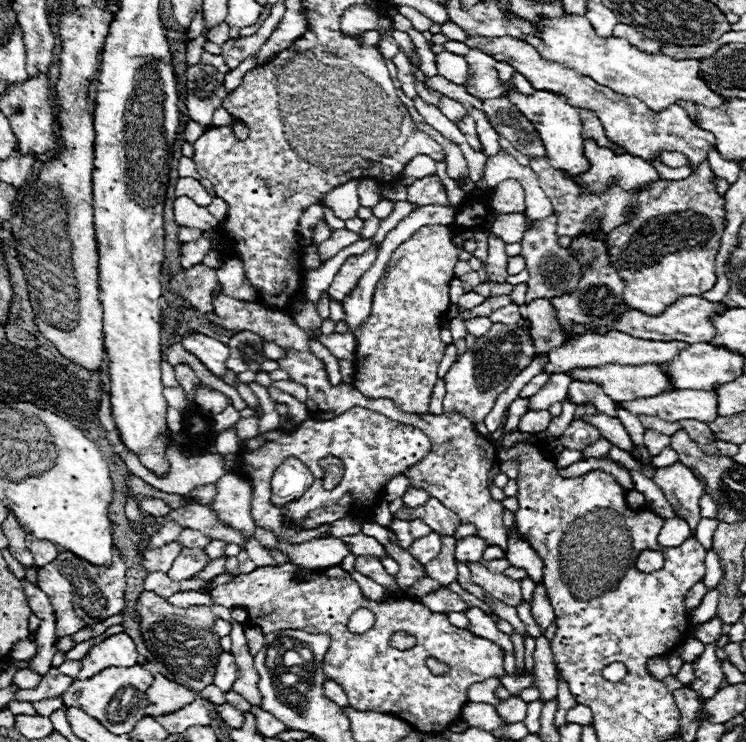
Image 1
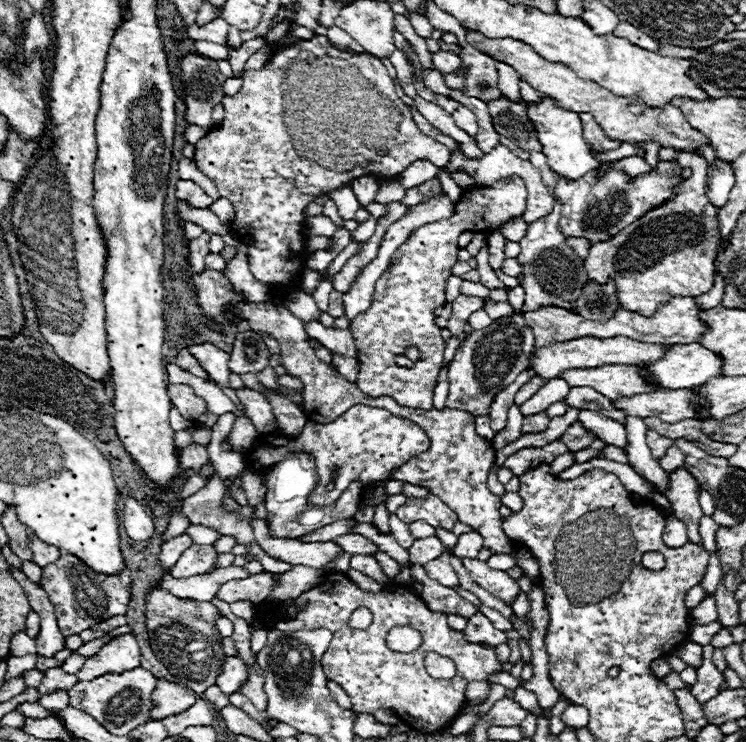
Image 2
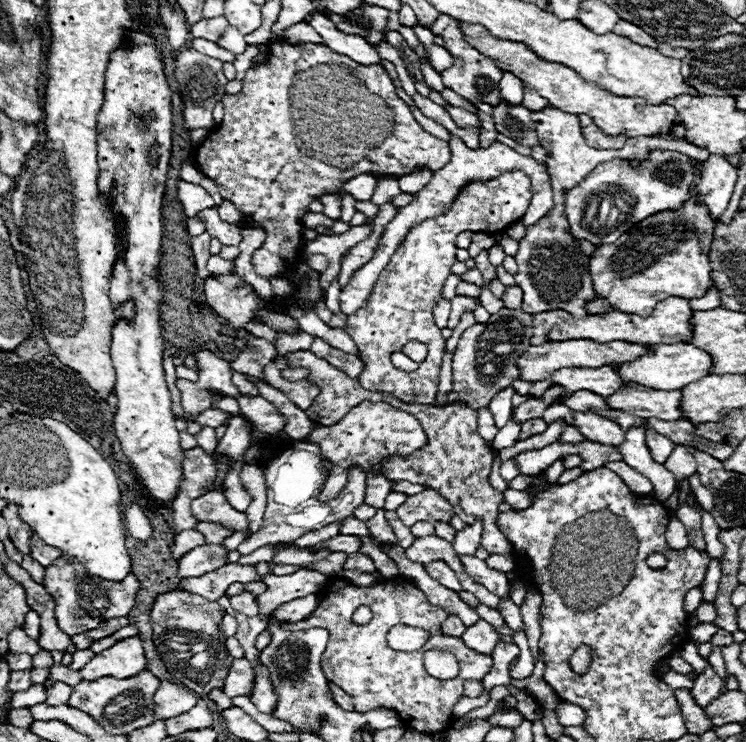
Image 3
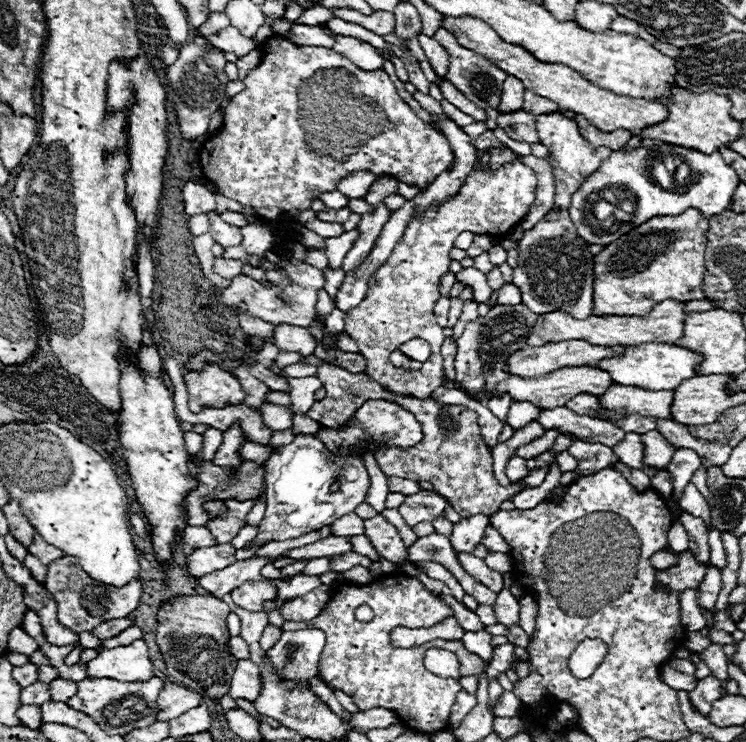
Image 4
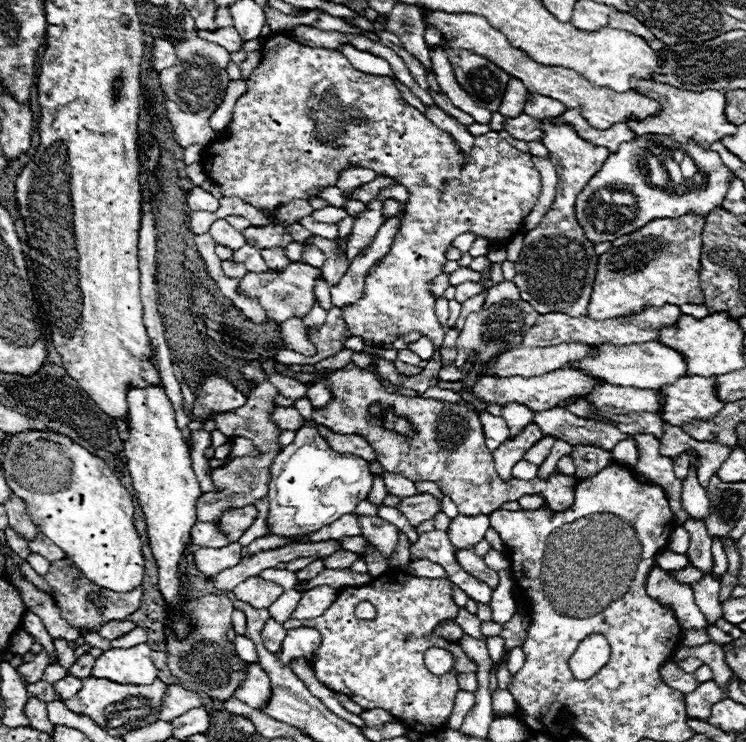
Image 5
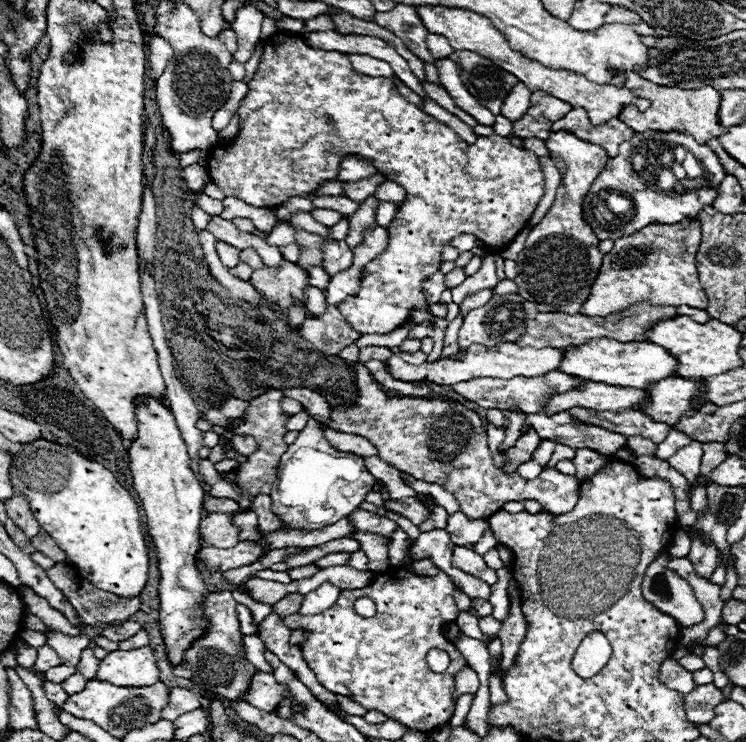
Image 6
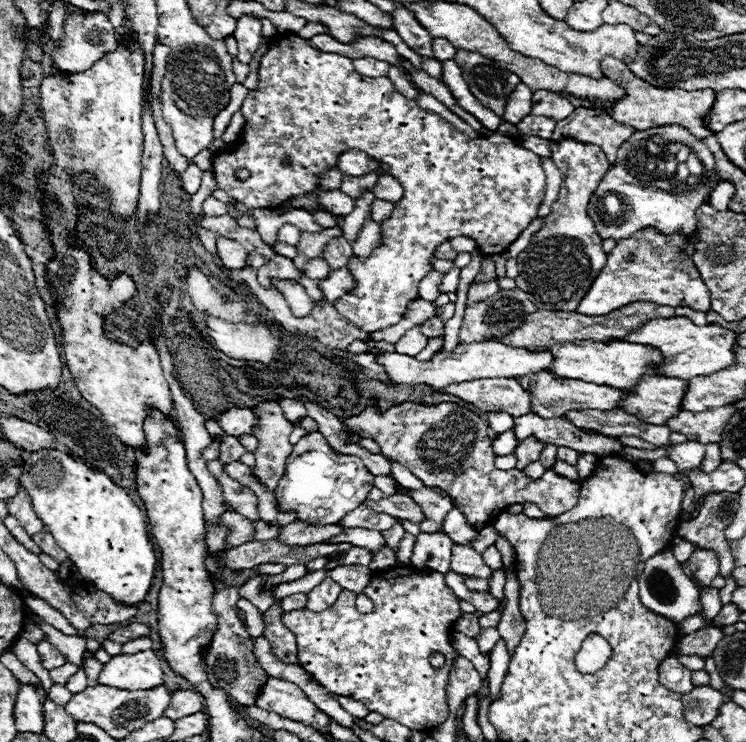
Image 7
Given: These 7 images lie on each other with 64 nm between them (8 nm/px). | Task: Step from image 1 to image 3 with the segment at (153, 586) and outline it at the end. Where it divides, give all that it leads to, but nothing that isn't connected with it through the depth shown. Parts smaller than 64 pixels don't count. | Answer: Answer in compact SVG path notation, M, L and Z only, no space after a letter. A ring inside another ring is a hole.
M228 564L220 570L214 570L212 574L202 574L200 578L182 578L180 588L188 594L202 596L206 600L218 600L232 582L250 582L256 578L260 576L256 574L254 566Z

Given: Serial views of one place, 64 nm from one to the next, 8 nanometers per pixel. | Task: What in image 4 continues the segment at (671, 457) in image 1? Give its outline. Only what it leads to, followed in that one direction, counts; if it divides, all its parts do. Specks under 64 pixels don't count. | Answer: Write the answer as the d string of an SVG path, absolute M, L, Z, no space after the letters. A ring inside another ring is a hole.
M678 448L674 452L674 458L672 462L668 464L668 470L674 478L674 500L676 500L676 508L678 506L678 500L682 496L682 490L684 486L690 482L692 474L700 468L700 456L694 452L694 450L686 450L686 448Z

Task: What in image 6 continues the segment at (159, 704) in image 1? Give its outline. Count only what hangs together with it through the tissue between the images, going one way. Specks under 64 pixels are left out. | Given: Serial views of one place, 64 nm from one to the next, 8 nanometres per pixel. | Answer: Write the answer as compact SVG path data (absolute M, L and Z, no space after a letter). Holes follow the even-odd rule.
M170 688L168 704L160 712L160 718L174 722L178 716L182 716L190 710L198 710L198 708L202 708L202 704L200 704L196 692L190 692L186 688Z

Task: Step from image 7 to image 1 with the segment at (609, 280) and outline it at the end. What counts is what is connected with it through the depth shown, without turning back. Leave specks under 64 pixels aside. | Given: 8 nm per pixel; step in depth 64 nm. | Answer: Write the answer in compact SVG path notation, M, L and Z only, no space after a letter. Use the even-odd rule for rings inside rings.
M662 152L658 159L663 164L672 168L688 165L688 158L679 152ZM707 160L686 180L662 180L638 192L636 214L608 234L608 256L626 282L628 308L656 316L682 296L700 296L714 288L714 258L726 226L724 206Z

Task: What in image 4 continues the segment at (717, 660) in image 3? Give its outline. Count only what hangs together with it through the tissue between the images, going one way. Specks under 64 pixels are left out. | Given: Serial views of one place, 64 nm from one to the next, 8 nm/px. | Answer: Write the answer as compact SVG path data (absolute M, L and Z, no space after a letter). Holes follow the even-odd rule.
M710 644L700 654L700 658L708 664L708 668L712 670L712 674L716 674L720 680L728 680L728 664L726 664L726 656L724 656L724 652L722 652L720 646Z

